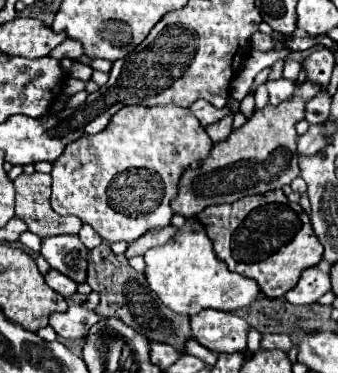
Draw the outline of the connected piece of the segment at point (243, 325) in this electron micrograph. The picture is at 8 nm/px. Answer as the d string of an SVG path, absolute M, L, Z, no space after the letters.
M202 311L202 315L190 317L194 337L200 345L212 353L238 353L246 349L250 325L234 313Z

